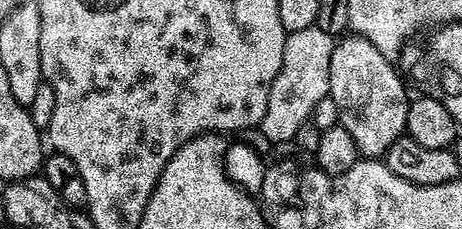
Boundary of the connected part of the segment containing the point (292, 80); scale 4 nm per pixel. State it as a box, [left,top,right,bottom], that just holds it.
[259,25,334,143]

